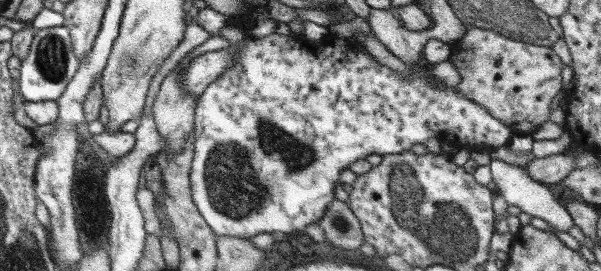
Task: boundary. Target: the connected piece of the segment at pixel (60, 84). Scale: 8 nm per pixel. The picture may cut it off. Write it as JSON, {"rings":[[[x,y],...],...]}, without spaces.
{"rings":[[[66,26],[36,30],[28,55],[21,61],[20,77],[17,79],[20,91],[29,102],[56,101],[79,70],[80,64]]]}

